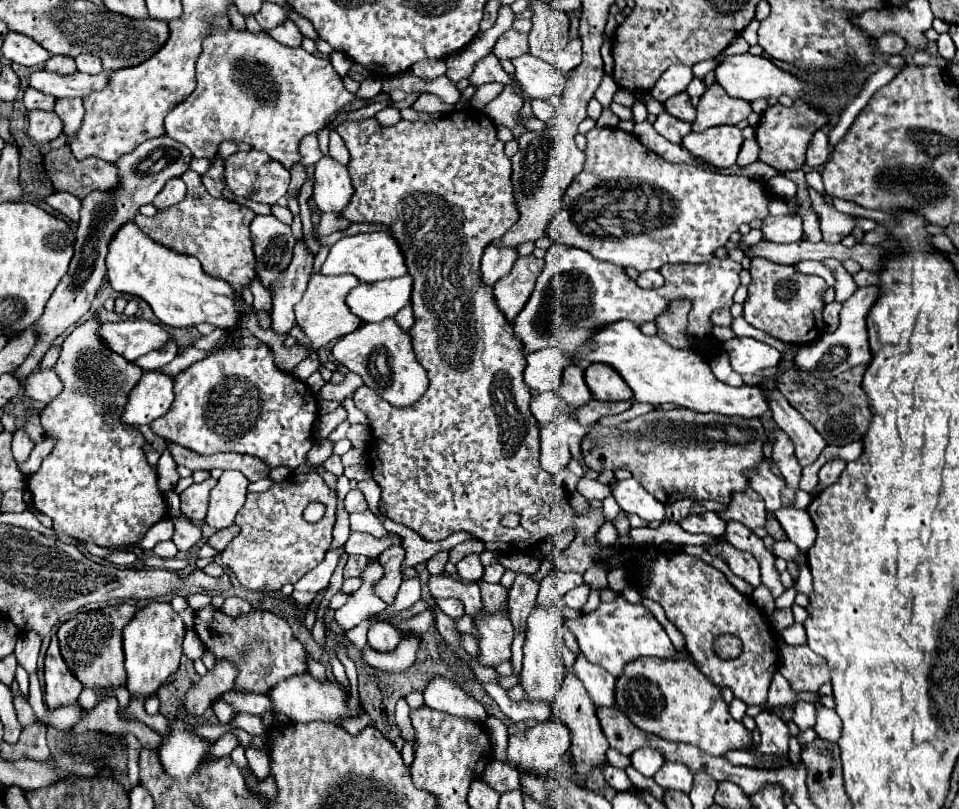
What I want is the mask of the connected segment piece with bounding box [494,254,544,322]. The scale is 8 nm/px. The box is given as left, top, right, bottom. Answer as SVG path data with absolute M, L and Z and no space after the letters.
M534 254L522 256L514 262L510 274L506 274L498 284L494 284L494 296L498 302L498 308L504 312L504 316L512 322L518 312L524 308L526 300L530 298L536 278L544 268L544 260L536 258Z

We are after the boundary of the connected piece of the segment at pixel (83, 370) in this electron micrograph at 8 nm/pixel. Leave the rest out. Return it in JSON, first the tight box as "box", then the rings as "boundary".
{"box":[26,318,168,546],"boundary":[[[90,318],[74,328],[62,342],[62,352],[54,366],[54,372],[64,382],[64,390],[40,414],[42,428],[48,436],[56,438],[56,446],[42,460],[40,470],[28,476],[26,486],[34,494],[32,506],[52,518],[52,528],[56,532],[64,532],[84,542],[94,542],[98,546],[134,544],[142,540],[156,522],[168,516],[168,506],[164,494],[158,488],[158,474],[146,462],[146,456],[142,452],[142,434],[138,434],[132,426],[124,426],[118,422],[118,414],[122,412],[122,404],[126,402],[128,392],[138,384],[144,372],[122,356],[110,352],[94,334],[98,326],[100,322],[96,318]]]}

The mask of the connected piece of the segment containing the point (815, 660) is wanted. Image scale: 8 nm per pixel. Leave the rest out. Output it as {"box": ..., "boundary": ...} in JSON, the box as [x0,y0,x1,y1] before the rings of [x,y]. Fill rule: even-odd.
{"box":[780,646,830,692],"boundary":[[[808,646],[780,648],[780,674],[790,682],[794,692],[810,690],[818,692],[824,682],[830,682],[830,670],[826,660],[812,652]]]}

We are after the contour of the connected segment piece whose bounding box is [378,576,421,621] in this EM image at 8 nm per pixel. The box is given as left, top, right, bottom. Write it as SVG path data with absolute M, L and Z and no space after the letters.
M404 578L400 585L396 599L392 605L389 605L378 617L379 621L390 621L390 616L405 610L421 599L420 578Z

